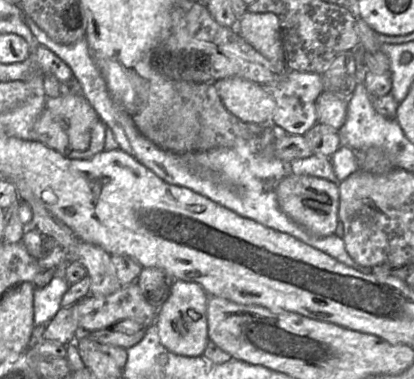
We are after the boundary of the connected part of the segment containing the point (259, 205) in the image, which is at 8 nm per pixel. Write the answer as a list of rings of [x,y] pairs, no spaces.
[[[272,122],[257,137],[233,147],[213,149],[205,152],[175,154],[157,147],[130,124],[130,134],[126,134],[132,146],[127,154],[134,157],[165,182],[188,188],[217,204],[251,219],[268,228],[287,233],[305,244],[316,248],[339,262],[366,274],[373,273],[373,267],[359,265],[346,250],[344,241],[336,234],[319,237],[294,222],[279,207],[276,187],[291,173],[290,163],[278,159],[273,150],[275,136],[272,127],[280,127]]]

